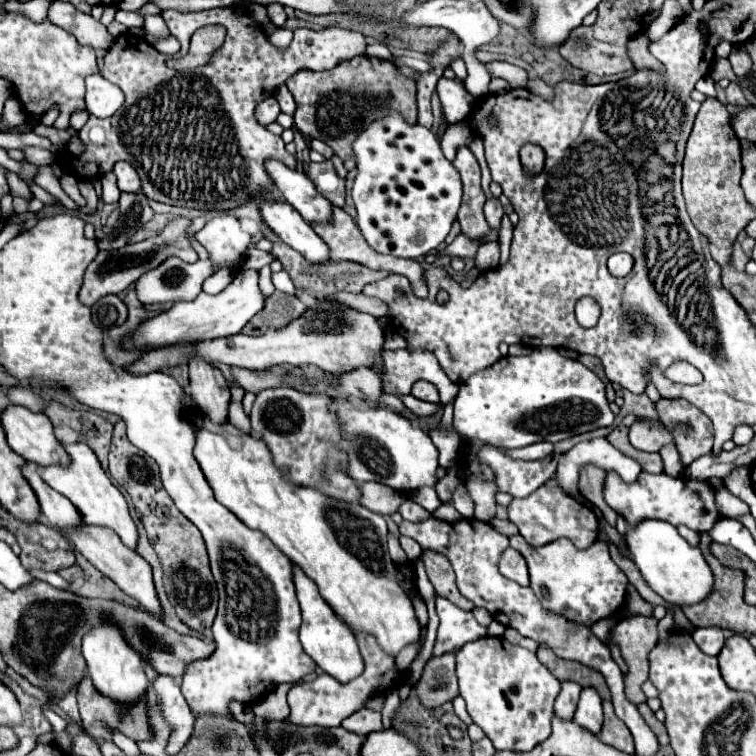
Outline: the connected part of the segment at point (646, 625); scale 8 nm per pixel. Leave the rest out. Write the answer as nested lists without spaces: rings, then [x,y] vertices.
[[[627,617],[621,619],[609,633],[609,641],[621,649],[627,665],[625,695],[631,703],[641,705],[647,701],[641,685],[649,677],[649,651],[657,645],[657,619],[653,617]]]

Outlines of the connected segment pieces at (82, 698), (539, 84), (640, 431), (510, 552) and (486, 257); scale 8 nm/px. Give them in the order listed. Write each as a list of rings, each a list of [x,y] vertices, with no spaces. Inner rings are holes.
[[[85,677],[77,687],[77,701],[79,701],[83,727],[91,737],[111,739],[109,733],[105,731],[105,725],[121,727],[133,737],[149,737],[149,725],[145,717],[145,699],[139,705],[135,705],[131,711],[121,711],[113,701],[105,699],[93,687],[89,677]],[[139,721],[143,721],[143,725]]]
[[[539,77],[529,79],[527,89],[529,89],[531,93],[535,93],[535,95],[543,97],[543,99],[551,99],[551,95],[553,95],[553,87],[549,87],[549,85],[547,85],[543,79],[539,79]]]
[[[633,423],[629,429],[629,441],[637,449],[653,453],[653,451],[659,451],[661,447],[673,443],[673,435],[663,429],[649,427],[645,423]]]
[[[511,547],[503,553],[503,557],[501,557],[501,561],[499,561],[499,571],[501,571],[507,579],[511,579],[511,581],[515,581],[515,583],[519,583],[519,585],[529,585],[527,563],[525,563],[523,555],[521,555],[519,551],[511,549]]]
[[[498,241],[488,242],[478,248],[477,255],[475,255],[475,265],[483,271],[495,269],[499,265],[500,248]]]

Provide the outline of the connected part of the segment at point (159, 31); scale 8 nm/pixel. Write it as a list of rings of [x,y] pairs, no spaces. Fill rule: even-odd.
[[[159,15],[145,17],[145,37],[149,39],[151,45],[155,45],[155,41],[159,41],[159,39],[169,37],[169,29]]]

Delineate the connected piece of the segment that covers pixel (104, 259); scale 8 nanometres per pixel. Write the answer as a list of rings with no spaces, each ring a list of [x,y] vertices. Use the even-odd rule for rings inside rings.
[[[177,217],[177,219],[171,219],[167,223],[167,227],[155,237],[149,237],[139,243],[129,243],[129,247],[123,247],[119,251],[99,251],[99,255],[91,261],[91,265],[85,271],[83,287],[79,291],[79,301],[87,307],[93,307],[101,297],[105,297],[109,293],[121,293],[131,283],[135,283],[143,273],[147,273],[149,269],[153,269],[161,261],[165,261],[169,255],[177,255],[187,263],[195,263],[197,253],[193,251],[193,247],[187,241],[187,235],[185,235],[187,225],[189,225],[189,219]]]

